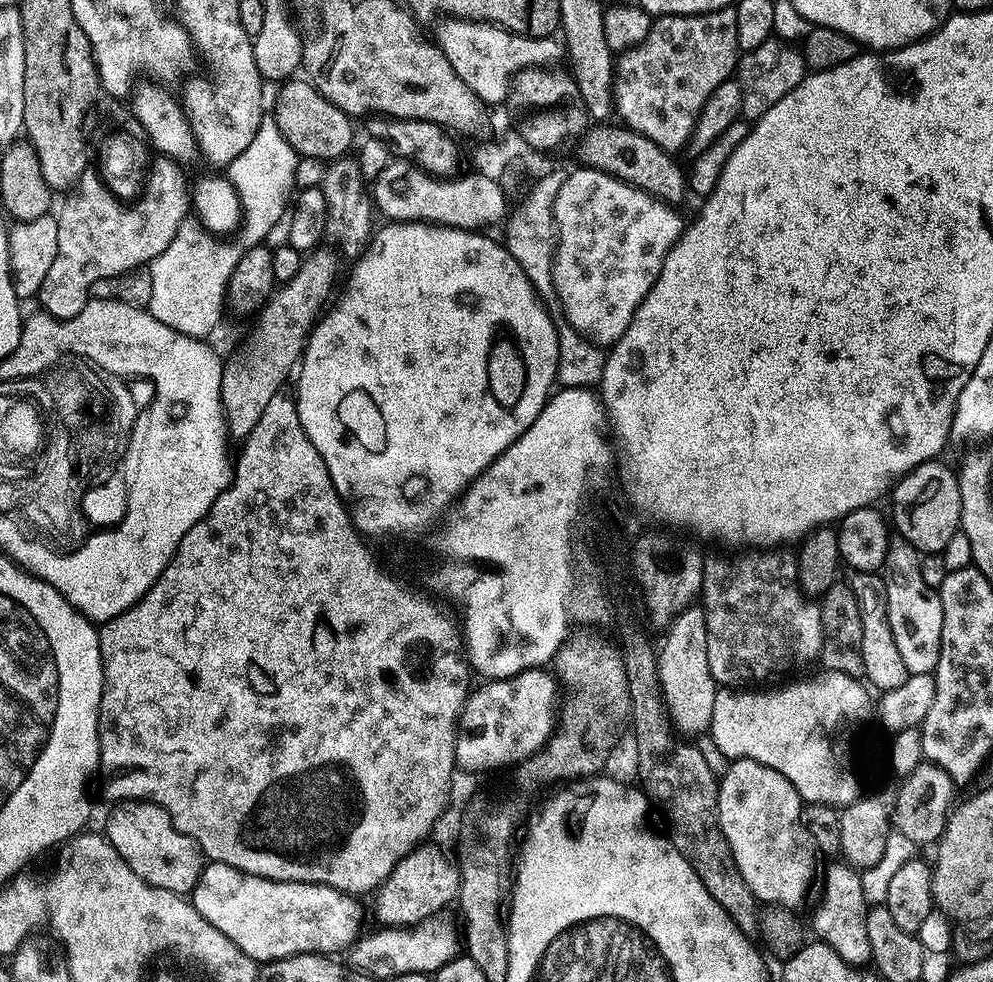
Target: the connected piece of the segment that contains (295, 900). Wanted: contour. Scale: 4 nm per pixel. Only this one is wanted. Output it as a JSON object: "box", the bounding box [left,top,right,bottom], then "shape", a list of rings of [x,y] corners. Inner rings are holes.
{"box":[190,862,361,962],"shape":[[[215,862],[205,863],[202,874],[190,893],[193,906],[238,950],[242,950],[250,959],[257,962],[271,962],[274,960],[285,960],[288,956],[301,956],[307,952],[313,954],[336,954],[343,953],[350,947],[357,936],[361,935],[360,928],[360,904],[355,895],[345,894],[334,890],[325,884],[303,884],[302,882],[277,882],[267,880],[261,876],[247,876],[239,872],[234,866],[217,864]]]}

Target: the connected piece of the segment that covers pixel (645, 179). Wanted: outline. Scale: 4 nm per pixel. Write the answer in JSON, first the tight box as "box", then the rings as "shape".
{"box":[579,122,690,206],"shape":[[[600,122],[589,127],[579,145],[580,156],[589,168],[596,168],[607,176],[617,176],[622,182],[633,184],[650,194],[655,200],[664,204],[680,206],[684,199],[689,199],[690,189],[685,169],[680,169],[677,157],[664,148],[659,148],[650,138],[638,134],[632,128],[619,126],[614,128],[612,123]]]}

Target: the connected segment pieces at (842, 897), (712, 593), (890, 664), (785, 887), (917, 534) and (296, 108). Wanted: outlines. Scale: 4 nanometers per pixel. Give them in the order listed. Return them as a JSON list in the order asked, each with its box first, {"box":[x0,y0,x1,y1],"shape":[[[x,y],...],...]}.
[{"box":[810,862,871,966],"shape":[[[832,862],[824,872],[824,885],[820,888],[820,905],[812,912],[810,928],[816,931],[815,939],[830,946],[838,958],[853,966],[864,966],[871,961],[870,938],[866,934],[866,918],[870,901],[864,893],[861,873],[847,862]]]},{"box":[704,546,824,690],"shape":[[[756,546],[753,552],[704,557],[706,658],[717,685],[733,690],[764,686],[819,661],[824,648],[820,605],[801,587],[796,552],[784,548]]]},{"box":[846,571,909,693],"shape":[[[849,571],[847,575],[846,583],[850,586],[850,590],[854,590],[854,598],[858,598],[858,614],[862,614],[863,679],[873,689],[878,688],[881,693],[894,690],[896,686],[908,680],[909,674],[906,670],[906,662],[902,662],[902,653],[894,643],[894,634],[890,630],[883,575],[880,572],[853,571]]]},{"box":[716,760,818,909],"shape":[[[733,760],[719,777],[718,806],[716,813],[722,826],[722,834],[726,834],[726,842],[730,842],[730,850],[734,854],[734,862],[746,878],[746,886],[764,904],[781,903],[785,908],[795,909],[796,904],[804,900],[808,887],[812,884],[812,875],[816,872],[816,856],[818,849],[812,841],[811,834],[804,826],[802,819],[802,801],[798,790],[778,770],[753,760]]]},{"box":[890,459,961,554],"shape":[[[935,459],[920,464],[907,472],[890,493],[890,520],[895,531],[922,554],[943,553],[946,542],[950,542],[950,538],[954,538],[954,534],[961,531],[960,482],[955,471],[952,473],[946,465],[940,463],[939,459]]]},{"box":[276,78,353,162],"shape":[[[292,78],[283,85],[280,97],[276,100],[276,125],[294,151],[297,157],[314,158],[331,162],[347,157],[353,151],[352,124],[353,117],[347,116],[334,102],[330,102],[316,88],[315,84],[307,79]]]}]

